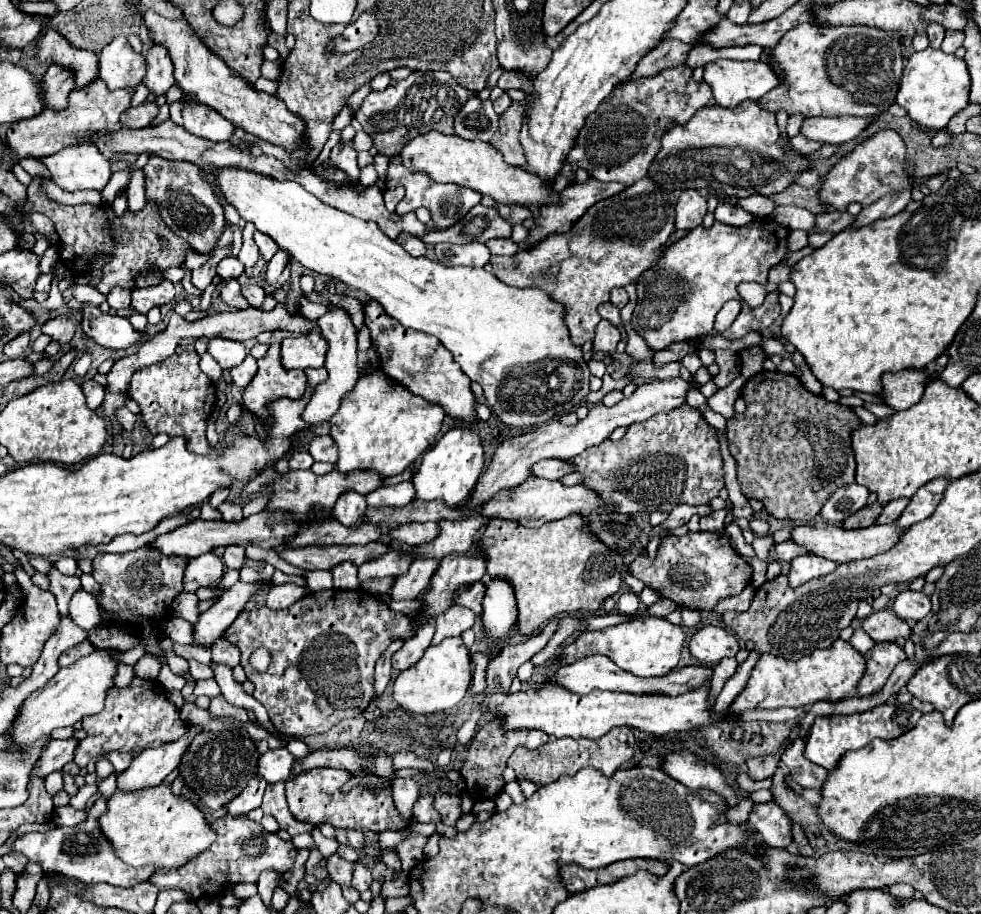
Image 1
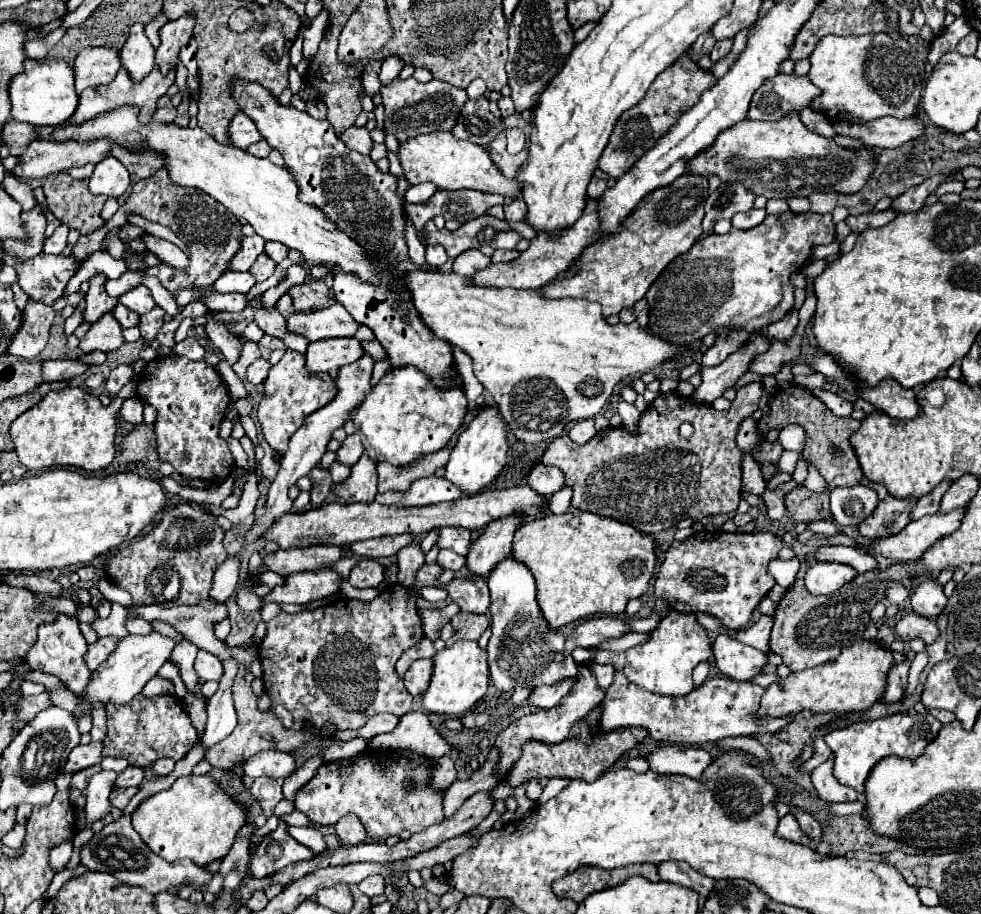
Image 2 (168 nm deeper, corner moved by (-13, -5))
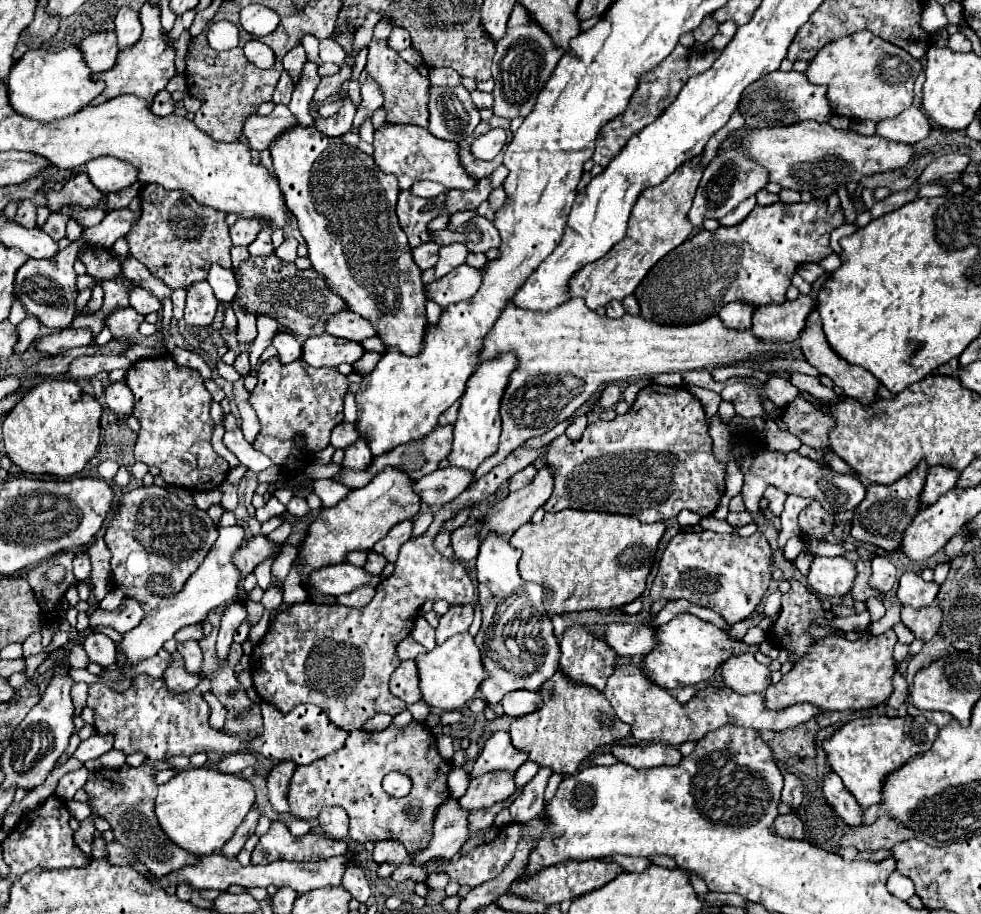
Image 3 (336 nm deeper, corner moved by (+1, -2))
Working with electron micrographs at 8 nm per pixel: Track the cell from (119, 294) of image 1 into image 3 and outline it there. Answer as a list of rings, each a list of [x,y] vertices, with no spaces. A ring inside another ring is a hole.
[[[131,288],[129,302],[131,302],[131,308],[135,308],[139,314],[151,314],[161,310],[159,298],[145,288]]]

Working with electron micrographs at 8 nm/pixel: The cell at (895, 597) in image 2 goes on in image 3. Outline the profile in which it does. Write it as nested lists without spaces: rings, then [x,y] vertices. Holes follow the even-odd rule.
[[[877,556],[877,558],[871,562],[871,566],[873,566],[873,574],[871,574],[869,584],[871,584],[873,588],[877,588],[877,590],[881,590],[881,592],[887,594],[887,592],[893,588],[893,582],[895,582],[895,578],[897,578],[895,566],[893,566],[891,560],[885,558],[885,556]]]

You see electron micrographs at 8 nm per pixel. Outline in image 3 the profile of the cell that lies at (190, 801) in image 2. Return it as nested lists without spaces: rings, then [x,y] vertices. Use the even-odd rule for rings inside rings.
[[[189,768],[159,786],[155,812],[165,834],[177,846],[197,856],[209,856],[223,848],[253,808],[255,788],[239,774],[221,774],[209,768]]]

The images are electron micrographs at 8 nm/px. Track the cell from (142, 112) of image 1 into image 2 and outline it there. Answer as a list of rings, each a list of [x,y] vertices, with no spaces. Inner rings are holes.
[[[163,95],[159,101],[157,101],[157,109],[155,109],[155,115],[151,117],[153,121],[157,123],[171,123],[175,119],[175,107],[171,105],[169,101],[169,95]]]

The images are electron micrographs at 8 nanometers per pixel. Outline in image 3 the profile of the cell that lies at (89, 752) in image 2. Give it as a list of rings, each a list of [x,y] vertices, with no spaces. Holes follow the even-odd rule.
[[[93,734],[91,738],[87,738],[79,744],[73,758],[81,760],[81,762],[95,760],[95,758],[103,756],[105,752],[109,752],[111,748],[113,748],[113,736],[111,734]]]

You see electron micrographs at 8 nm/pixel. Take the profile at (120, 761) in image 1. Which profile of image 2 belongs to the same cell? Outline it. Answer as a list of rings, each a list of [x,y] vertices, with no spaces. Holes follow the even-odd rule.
[[[157,759],[149,769],[153,771],[153,775],[163,777],[163,775],[167,775],[167,773],[171,773],[171,771],[173,771],[173,765],[175,765],[175,761],[173,761],[173,759]]]

